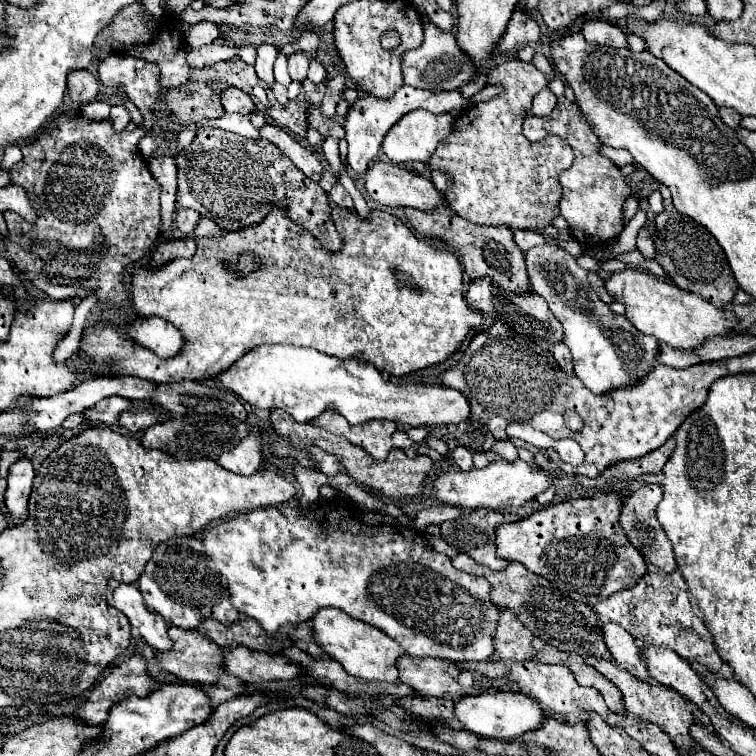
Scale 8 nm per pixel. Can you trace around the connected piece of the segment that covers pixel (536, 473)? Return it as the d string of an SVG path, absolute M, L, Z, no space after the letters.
M496 459L488 463L484 469L472 469L472 471L448 471L434 479L434 493L436 497L446 503L460 509L476 509L476 507L488 507L492 511L504 511L506 507L522 507L526 501L532 501L536 495L546 491L554 479L538 465L528 465L520 459L516 461L504 461Z

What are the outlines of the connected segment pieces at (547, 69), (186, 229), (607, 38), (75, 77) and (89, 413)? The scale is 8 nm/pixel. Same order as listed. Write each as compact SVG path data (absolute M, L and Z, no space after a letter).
M536 53L536 57L534 57L532 65L534 65L538 71L542 71L544 75L548 75L548 83L550 83L550 81L554 81L554 69L552 69L550 61L548 61L542 53Z
M182 207L176 211L176 217L174 217L176 227L184 235L192 235L194 233L194 227L198 225L198 221L200 221L200 213L196 213L192 209L182 209Z
M588 21L582 27L584 37L590 43L598 43L598 45L610 45L610 47L628 47L626 37L628 33L624 33L620 27L608 23L608 21Z
M70 71L68 73L68 93L72 101L82 99L95 99L99 93L99 82L92 73L88 71Z
M108 397L100 403L96 403L94 407L86 409L82 413L84 421L90 425L116 425L118 423L118 415L122 413L122 399L120 397Z

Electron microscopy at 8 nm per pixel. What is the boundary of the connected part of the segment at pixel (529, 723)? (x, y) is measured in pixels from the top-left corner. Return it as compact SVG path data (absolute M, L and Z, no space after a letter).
M494 689L476 697L460 699L454 707L454 713L456 713L456 719L464 725L464 729L480 737L490 737L490 739L500 739L500 741L516 739L528 731L540 729L540 725L546 719L544 711L540 711L540 705L532 701L530 697L522 693L506 693L506 691L494 691Z

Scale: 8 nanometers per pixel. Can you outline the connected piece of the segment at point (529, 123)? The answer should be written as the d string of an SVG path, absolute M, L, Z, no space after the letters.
M560 97L556 109L548 117L528 115L524 119L524 135L528 139L544 139L546 135L558 135L568 145L572 145L574 163L568 171L560 175L560 215L568 221L568 227L576 241L580 241L582 245L598 245L616 239L624 229L622 205L632 195L632 187L628 185L620 169L610 159L598 153L602 143L586 123L580 109L566 97Z

